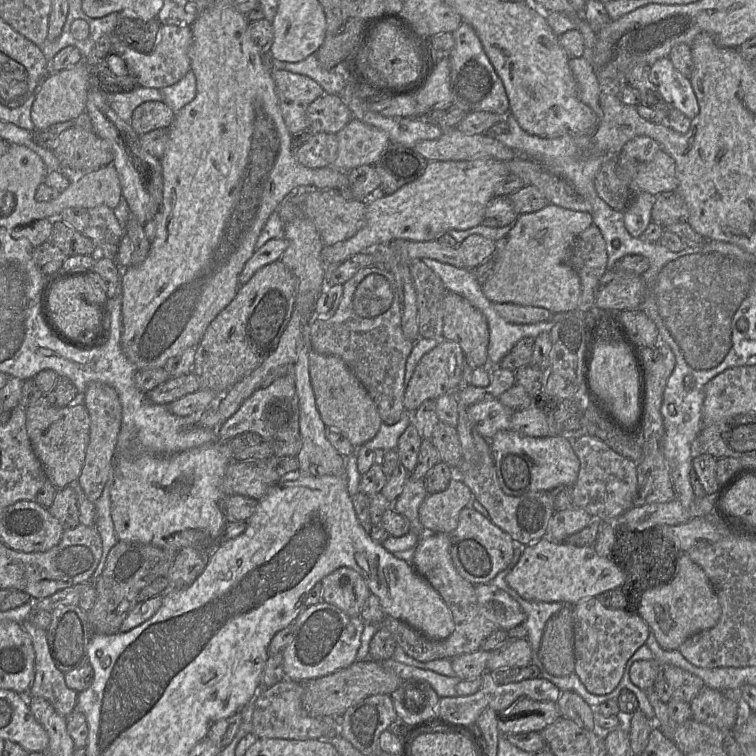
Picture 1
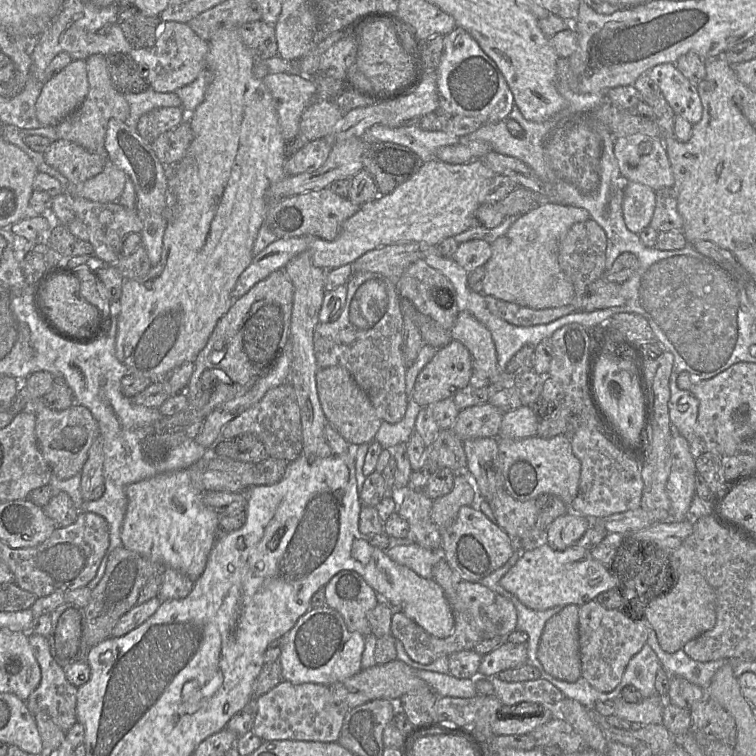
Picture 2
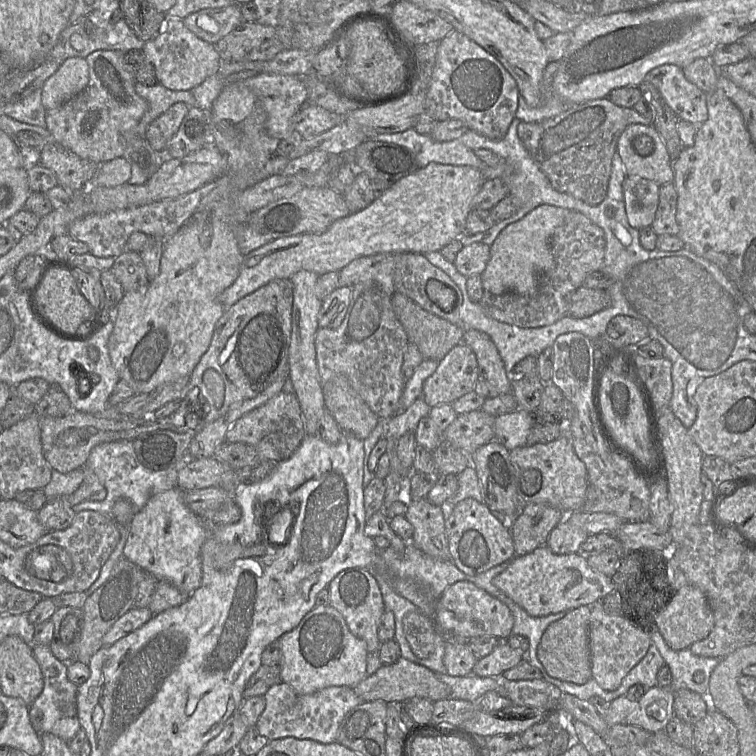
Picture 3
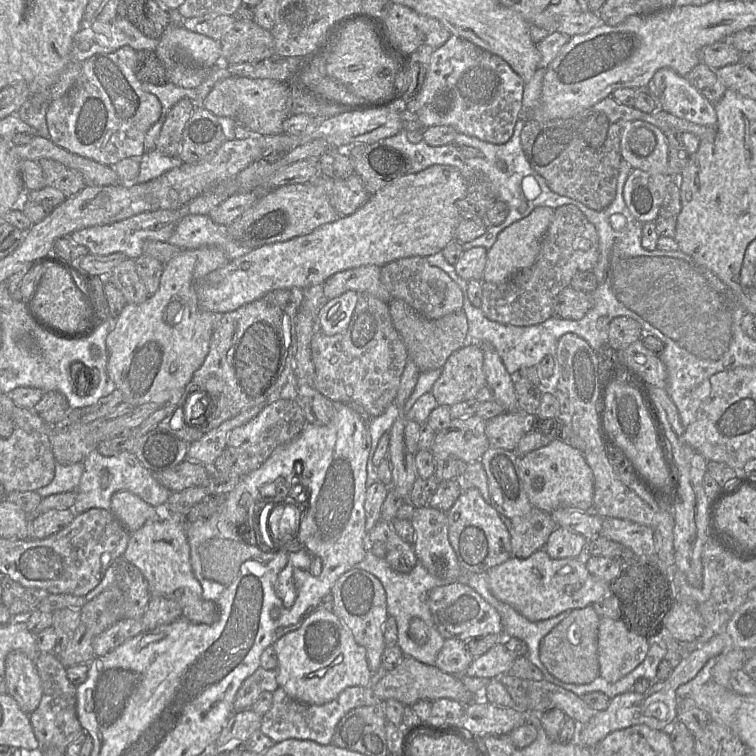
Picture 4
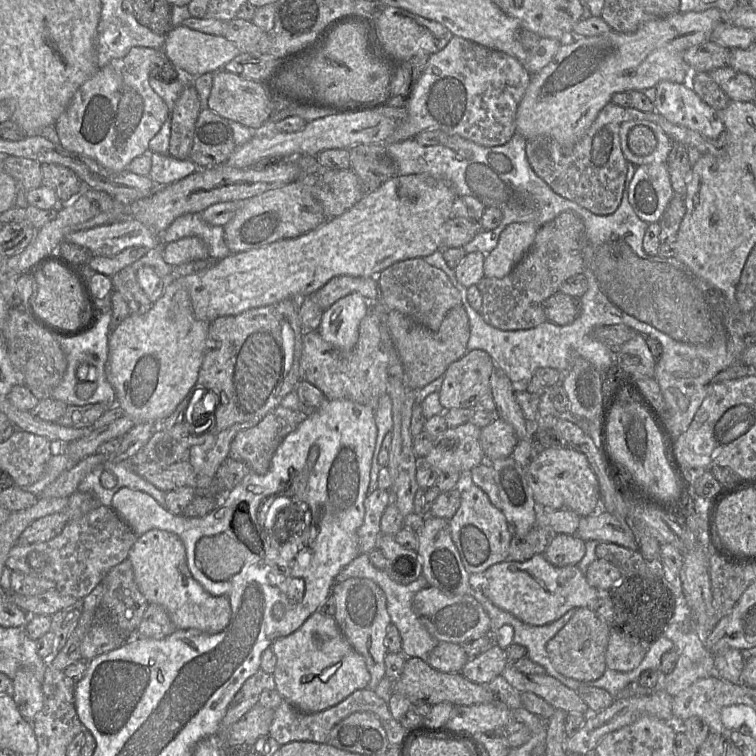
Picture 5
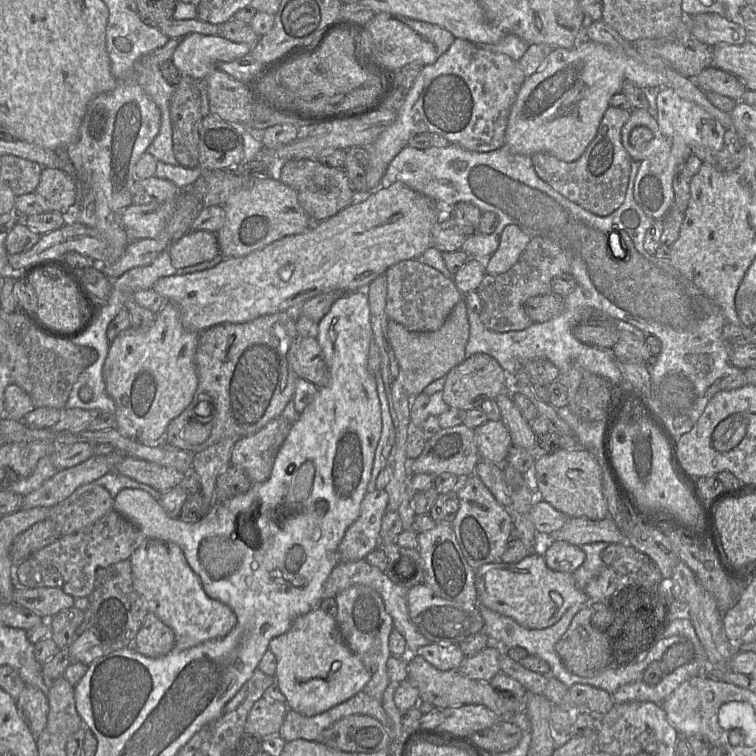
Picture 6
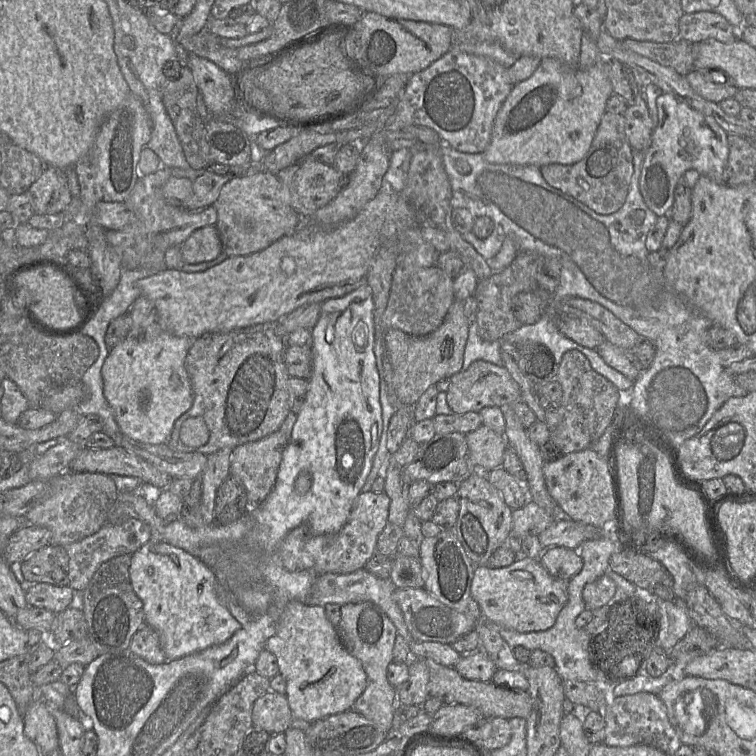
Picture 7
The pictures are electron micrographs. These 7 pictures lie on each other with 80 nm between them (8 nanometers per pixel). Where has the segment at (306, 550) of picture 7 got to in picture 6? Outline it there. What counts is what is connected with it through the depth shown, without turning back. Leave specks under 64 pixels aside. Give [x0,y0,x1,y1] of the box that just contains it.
[338,489,389,563]

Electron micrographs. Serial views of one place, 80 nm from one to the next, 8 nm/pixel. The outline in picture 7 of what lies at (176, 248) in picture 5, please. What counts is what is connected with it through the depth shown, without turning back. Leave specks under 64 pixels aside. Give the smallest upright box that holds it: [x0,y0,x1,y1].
[180,226,223,265]

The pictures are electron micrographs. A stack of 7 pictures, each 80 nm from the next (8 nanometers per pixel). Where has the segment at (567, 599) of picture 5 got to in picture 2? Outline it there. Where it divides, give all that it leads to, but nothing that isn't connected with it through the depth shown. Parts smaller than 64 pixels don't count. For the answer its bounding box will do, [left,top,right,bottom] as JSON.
[499,543,618,610]

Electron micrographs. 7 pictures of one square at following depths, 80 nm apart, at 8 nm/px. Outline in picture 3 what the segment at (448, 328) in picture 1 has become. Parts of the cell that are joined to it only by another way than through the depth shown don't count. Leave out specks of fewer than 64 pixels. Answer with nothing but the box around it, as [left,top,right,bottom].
[462,329,512,395]

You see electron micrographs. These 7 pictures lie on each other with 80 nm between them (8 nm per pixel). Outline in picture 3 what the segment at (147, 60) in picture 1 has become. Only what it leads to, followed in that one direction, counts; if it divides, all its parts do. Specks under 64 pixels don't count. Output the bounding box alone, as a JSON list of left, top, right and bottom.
[142,17,223,90]

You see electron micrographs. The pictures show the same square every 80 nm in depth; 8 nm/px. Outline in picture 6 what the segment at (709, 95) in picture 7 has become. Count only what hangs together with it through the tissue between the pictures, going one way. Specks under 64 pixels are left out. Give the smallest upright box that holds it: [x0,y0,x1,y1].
[693,66,747,102]

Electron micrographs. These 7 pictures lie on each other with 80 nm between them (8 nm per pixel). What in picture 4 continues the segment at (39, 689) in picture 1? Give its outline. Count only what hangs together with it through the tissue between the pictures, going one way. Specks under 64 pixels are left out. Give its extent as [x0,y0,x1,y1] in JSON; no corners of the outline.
[29,652,83,752]

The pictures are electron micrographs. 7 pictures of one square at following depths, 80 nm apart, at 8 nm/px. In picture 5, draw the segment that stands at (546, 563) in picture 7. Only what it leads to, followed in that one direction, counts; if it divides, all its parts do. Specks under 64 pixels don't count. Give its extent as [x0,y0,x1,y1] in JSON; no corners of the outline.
[543,534,585,567]

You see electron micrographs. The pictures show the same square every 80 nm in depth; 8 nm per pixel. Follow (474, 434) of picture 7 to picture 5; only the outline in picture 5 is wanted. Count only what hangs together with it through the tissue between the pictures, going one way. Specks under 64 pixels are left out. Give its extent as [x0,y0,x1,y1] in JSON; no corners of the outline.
[480,417,518,463]

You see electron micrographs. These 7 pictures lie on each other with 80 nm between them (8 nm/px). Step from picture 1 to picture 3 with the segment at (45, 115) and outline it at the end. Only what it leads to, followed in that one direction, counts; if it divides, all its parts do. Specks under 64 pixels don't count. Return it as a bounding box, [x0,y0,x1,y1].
[42,58,89,111]

